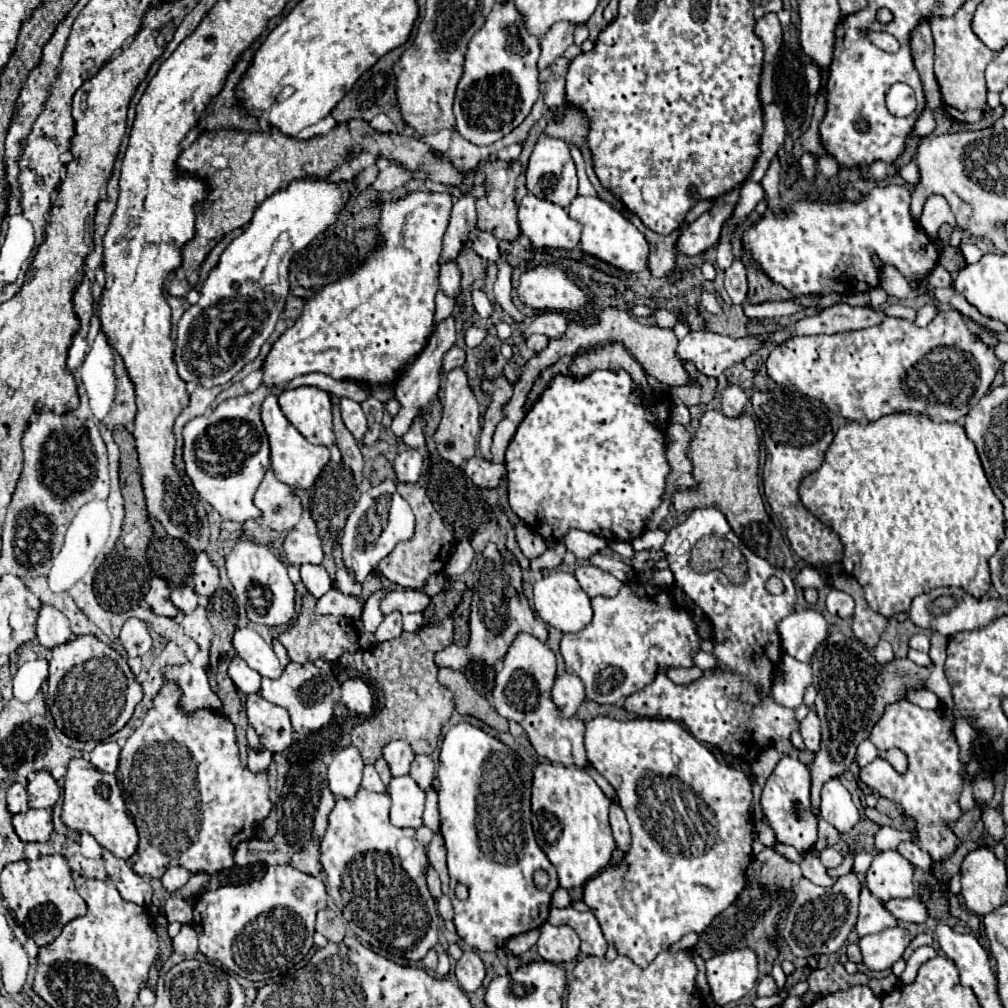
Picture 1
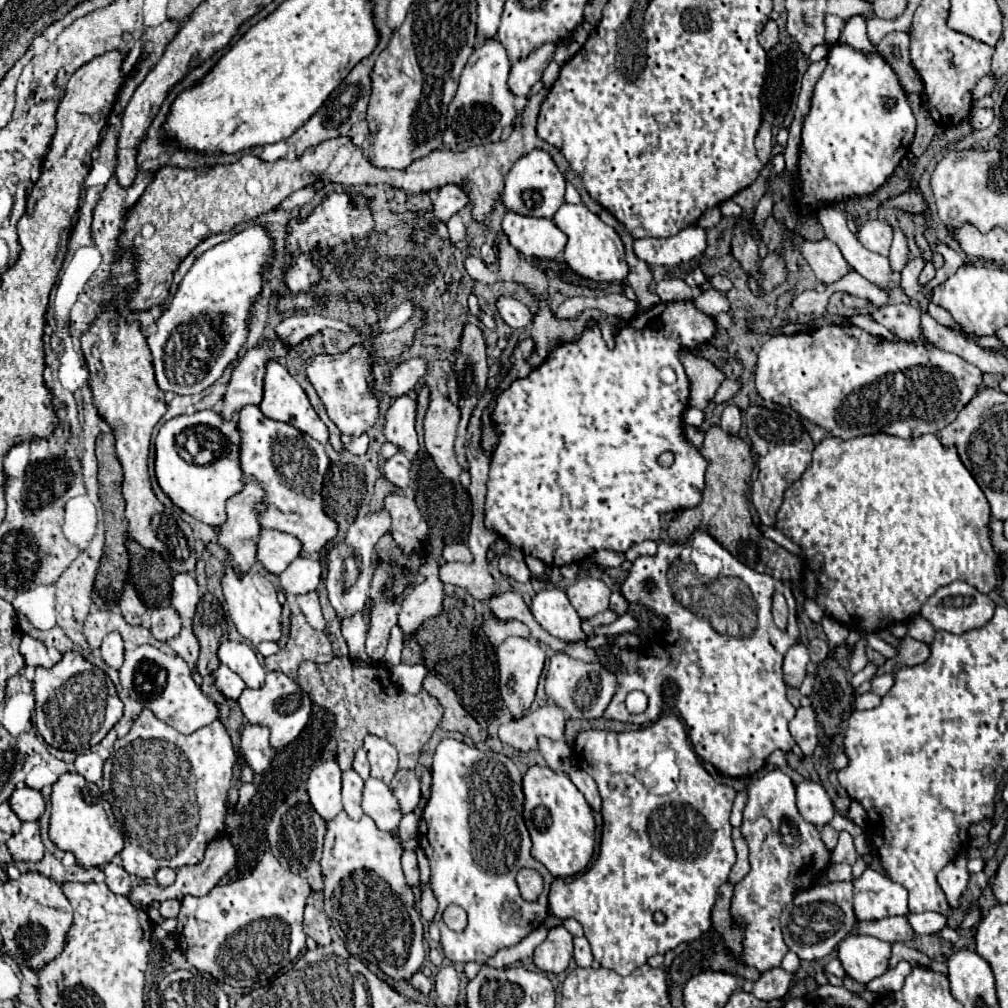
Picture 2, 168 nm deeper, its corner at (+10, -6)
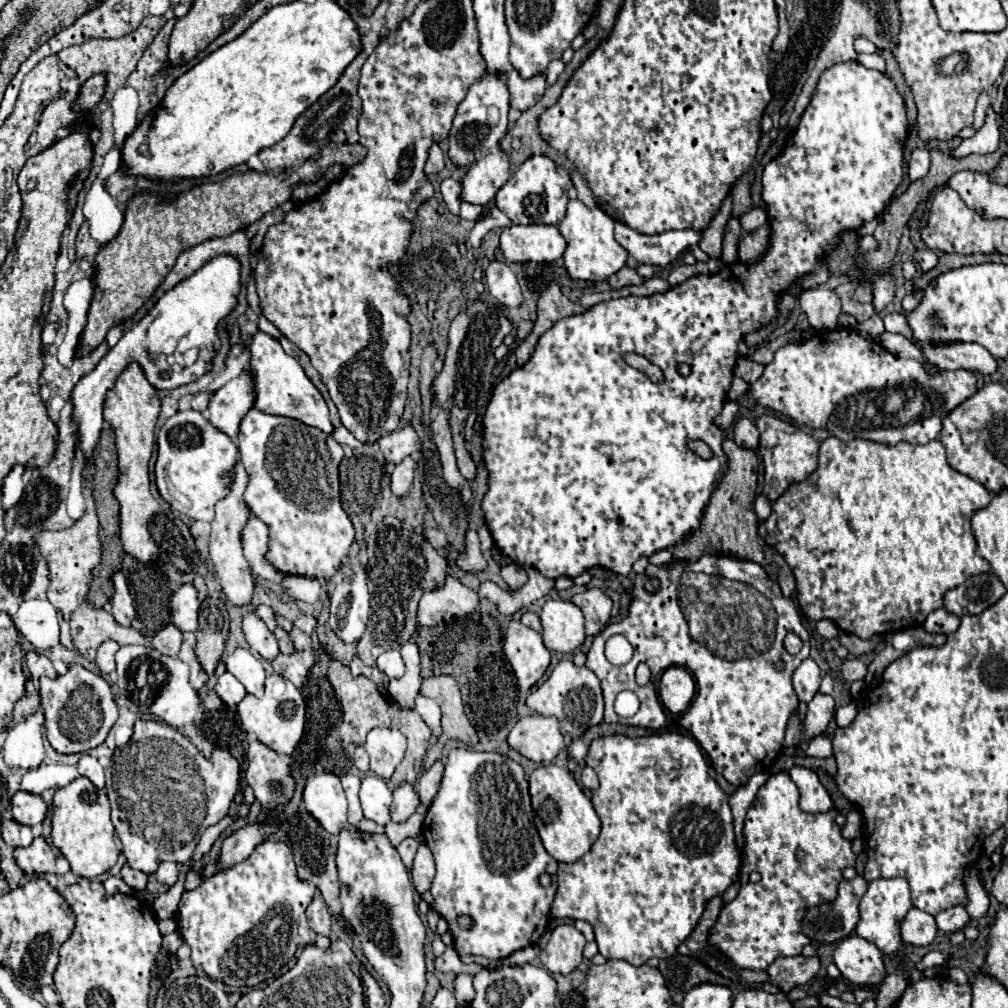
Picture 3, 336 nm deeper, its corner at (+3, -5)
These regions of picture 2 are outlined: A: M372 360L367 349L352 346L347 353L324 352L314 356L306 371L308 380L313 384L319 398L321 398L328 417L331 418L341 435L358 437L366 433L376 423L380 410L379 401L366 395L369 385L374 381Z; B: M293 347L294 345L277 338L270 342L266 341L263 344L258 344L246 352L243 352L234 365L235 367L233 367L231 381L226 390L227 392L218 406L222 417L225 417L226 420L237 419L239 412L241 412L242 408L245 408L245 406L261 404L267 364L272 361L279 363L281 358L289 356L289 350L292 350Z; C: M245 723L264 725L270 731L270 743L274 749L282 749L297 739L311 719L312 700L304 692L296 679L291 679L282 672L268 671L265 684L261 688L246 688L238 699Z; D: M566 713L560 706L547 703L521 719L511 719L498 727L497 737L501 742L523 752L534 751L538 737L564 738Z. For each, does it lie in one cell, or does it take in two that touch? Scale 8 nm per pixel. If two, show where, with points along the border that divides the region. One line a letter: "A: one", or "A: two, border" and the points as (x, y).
A: one
B: one
C: one
D: one

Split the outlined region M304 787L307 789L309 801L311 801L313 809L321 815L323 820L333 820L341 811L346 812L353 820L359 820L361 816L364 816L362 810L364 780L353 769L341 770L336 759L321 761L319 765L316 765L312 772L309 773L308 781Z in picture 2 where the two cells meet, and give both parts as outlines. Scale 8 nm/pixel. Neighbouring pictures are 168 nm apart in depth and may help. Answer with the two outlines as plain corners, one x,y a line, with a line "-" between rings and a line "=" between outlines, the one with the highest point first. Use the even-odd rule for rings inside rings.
336,759
321,761
316,765
304,785
313,809
323,820
333,820
344,811
342,805
342,774
=
353,769
344,771
342,774
342,805
344,812
353,820
359,820
361,816
364,816
362,791
364,791
364,780
361,776

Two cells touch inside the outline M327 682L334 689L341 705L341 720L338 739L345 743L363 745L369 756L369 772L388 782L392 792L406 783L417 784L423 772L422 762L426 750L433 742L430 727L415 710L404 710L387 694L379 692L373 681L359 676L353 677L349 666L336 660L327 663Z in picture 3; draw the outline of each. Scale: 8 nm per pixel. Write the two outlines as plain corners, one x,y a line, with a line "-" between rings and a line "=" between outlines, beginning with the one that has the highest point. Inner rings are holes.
336,660
327,663
327,682
334,689
335,697
341,705
341,720
337,730
340,729
338,739
345,743
354,743
355,745
363,745
370,730
375,728
392,728
398,729
405,737
407,737
407,749
404,751
402,762
392,773
392,777
388,780
388,789
392,792
396,787
405,785
406,783
417,784
421,773
423,772
422,762
427,754
426,750
433,742
433,736
430,727
426,725
420,714
415,710
404,710
396,705
387,694
379,692
373,681
359,676
353,677
349,666
342,665
=
375,728
368,733
363,746
369,756
369,772
387,782
402,762
407,749
407,737
398,729

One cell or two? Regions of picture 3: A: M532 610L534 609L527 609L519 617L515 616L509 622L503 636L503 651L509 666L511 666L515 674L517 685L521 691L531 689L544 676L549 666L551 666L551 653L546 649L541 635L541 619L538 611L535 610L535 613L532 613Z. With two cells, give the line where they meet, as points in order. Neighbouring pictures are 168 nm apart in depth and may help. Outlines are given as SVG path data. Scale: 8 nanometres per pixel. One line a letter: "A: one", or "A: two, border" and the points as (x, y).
A: two, border (519, 616), (519, 619), (524, 624), (540, 632)

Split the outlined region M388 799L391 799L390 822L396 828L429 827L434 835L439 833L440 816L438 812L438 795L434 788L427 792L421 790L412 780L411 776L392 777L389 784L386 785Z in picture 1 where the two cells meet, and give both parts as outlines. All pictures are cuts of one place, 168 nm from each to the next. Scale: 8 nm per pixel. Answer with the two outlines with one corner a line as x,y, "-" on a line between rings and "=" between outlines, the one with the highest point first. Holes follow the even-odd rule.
408,775
392,777
386,788
388,799
391,799
391,824
396,828
422,827
426,792
=
435,787
426,792
422,820
423,826
433,830
434,835
439,833
440,816
438,812
438,795

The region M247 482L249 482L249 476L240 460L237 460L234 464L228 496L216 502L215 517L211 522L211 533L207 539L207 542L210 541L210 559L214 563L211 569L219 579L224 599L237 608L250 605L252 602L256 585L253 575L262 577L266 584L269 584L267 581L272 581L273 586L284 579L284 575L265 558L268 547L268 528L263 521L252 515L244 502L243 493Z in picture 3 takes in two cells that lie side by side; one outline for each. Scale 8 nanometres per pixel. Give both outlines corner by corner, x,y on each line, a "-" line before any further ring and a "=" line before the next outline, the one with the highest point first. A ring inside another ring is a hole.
237,460
237,463
234,464
233,478
230,482
228,496
216,502
215,517
211,522
211,533
207,539
207,542
210,541
210,559
214,563
214,566
211,565
211,569
215,572
216,578
219,579
223,595
225,596
224,599
227,599
237,608
250,605
256,585
253,578
254,574
250,570
248,561
244,558
241,540
241,531
244,525
246,525
250,517
253,517
243,499
247,482
249,482
249,476
246,474
240,460
=
253,516
248,519
241,531
244,558
254,575
262,577
264,583
272,581
273,586
281,583
284,575
274,568
265,558
268,547
267,525

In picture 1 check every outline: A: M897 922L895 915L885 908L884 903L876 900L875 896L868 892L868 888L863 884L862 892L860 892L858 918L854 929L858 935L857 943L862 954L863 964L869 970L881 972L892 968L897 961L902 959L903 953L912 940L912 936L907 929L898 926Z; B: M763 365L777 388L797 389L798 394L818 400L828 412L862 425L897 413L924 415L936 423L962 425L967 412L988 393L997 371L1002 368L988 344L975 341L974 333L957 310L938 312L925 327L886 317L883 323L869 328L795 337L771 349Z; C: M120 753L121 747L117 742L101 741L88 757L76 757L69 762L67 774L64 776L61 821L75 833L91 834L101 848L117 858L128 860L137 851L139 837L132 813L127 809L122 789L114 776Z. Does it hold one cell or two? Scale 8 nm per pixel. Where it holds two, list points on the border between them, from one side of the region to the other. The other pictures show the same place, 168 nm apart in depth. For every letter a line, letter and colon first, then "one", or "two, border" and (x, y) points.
A: two, border (897, 926), (886, 927), (875, 933), (862, 935), (858, 938)
B: one
C: two, border (88, 756), (89, 760), (100, 771), (113, 774)

